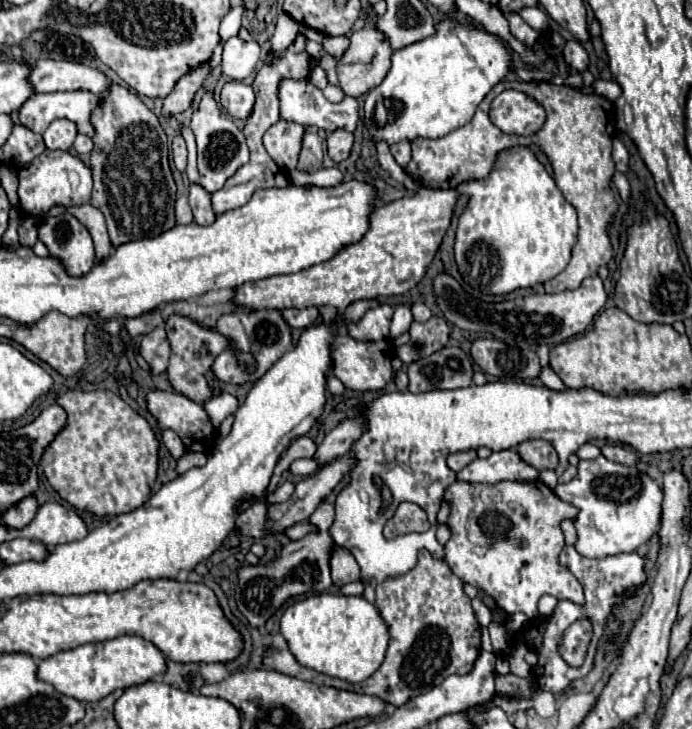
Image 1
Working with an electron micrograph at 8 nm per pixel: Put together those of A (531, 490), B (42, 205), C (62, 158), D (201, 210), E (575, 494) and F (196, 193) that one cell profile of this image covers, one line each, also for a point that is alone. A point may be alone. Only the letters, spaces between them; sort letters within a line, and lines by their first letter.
A
B C
D F
E

